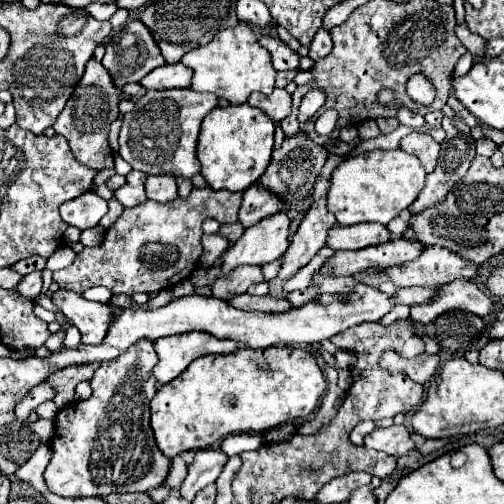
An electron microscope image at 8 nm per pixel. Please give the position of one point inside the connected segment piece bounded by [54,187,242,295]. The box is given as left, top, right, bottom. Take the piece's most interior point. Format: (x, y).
(133, 257)

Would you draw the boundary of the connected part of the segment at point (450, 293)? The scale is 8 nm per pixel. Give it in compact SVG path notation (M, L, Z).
M460 279L444 285L440 293L436 293L424 305L412 305L410 317L418 323L428 325L446 311L466 311L478 317L488 317L496 311L496 303L486 291L480 291L480 287L474 281Z

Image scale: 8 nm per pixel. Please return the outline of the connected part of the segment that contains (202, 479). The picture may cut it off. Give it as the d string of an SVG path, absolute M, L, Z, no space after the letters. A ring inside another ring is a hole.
M218 447L198 451L194 461L188 465L188 477L182 483L180 495L186 501L192 503L200 489L204 489L206 485L210 485L218 479L218 475L222 473L222 467L226 465L226 461L228 461L226 453Z

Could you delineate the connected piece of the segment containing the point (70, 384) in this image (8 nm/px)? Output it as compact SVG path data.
M88 363L88 365L76 365L76 367L68 367L68 369L62 369L60 373L54 373L48 383L56 387L56 397L54 397L54 403L58 405L58 409L62 409L64 405L72 403L76 397L74 397L74 387L80 383L80 381L90 381L94 371L98 369L96 363Z

